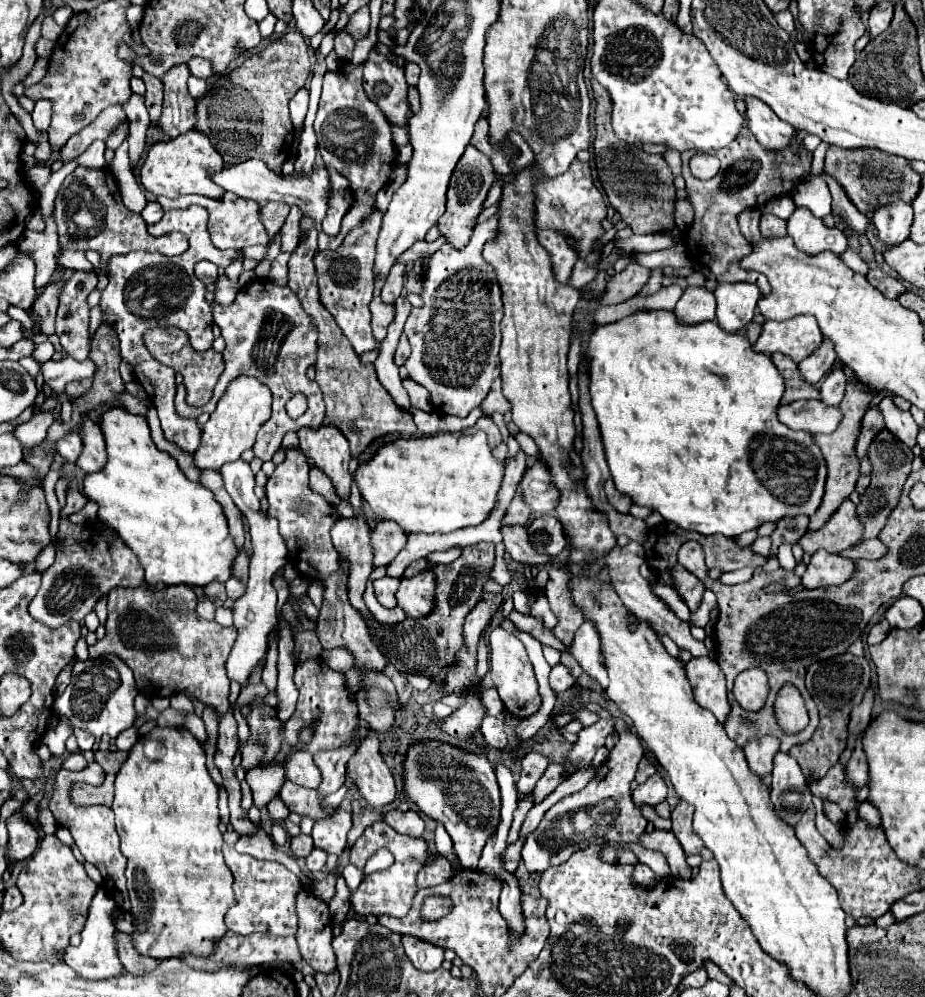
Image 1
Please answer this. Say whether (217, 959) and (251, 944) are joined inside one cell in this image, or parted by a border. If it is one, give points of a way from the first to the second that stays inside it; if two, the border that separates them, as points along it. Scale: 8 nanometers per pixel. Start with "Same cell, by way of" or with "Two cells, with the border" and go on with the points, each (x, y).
Same cell, by way of (228, 954), (244, 951)

